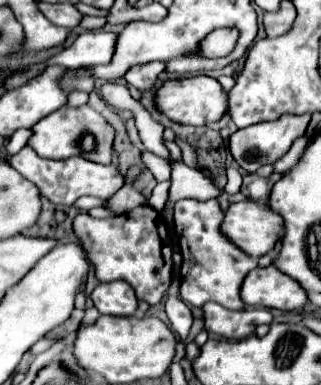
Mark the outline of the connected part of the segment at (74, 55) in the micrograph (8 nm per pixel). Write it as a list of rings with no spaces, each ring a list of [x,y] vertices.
[[[89,30],[83,32],[71,48],[65,48],[57,56],[49,60],[49,64],[65,64],[65,68],[79,68],[79,66],[95,66],[95,64],[109,64],[115,54],[115,32],[105,30]]]

